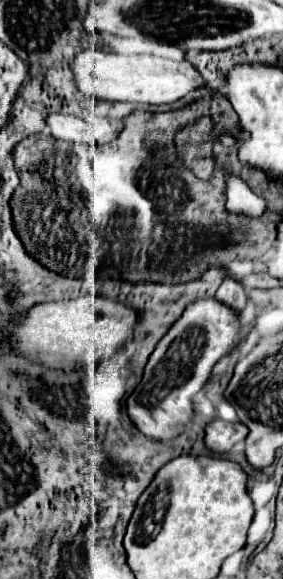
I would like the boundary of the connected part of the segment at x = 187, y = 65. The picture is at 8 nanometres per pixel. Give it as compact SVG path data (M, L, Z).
M96 47L86 49L74 57L72 63L78 89L92 99L124 101L124 103L152 103L168 105L192 91L202 89L206 83L200 71L190 61L170 61L152 55L118 55L106 53Z

